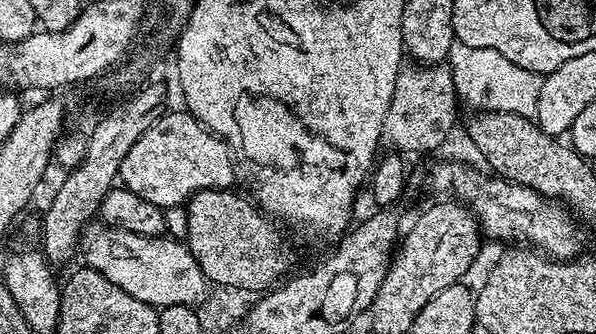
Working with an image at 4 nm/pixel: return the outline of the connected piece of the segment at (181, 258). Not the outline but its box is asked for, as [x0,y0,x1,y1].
[80,225,209,308]

